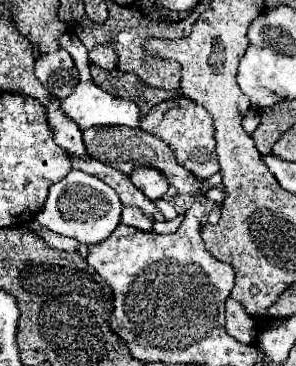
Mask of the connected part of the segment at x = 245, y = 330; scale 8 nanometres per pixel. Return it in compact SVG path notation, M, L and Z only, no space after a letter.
M232 298L226 300L226 332L240 340L240 342L254 342L256 340L256 324L244 312L244 306Z

